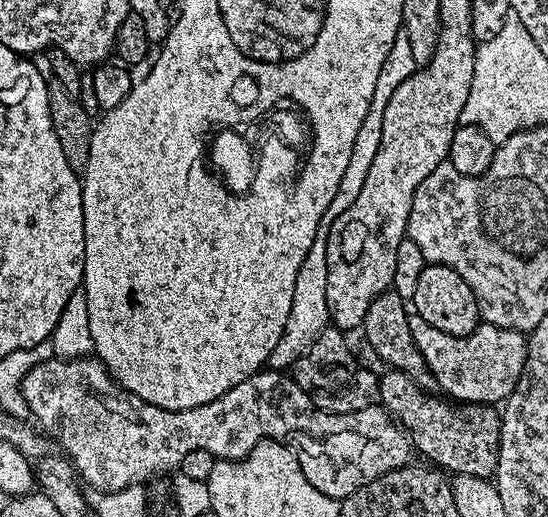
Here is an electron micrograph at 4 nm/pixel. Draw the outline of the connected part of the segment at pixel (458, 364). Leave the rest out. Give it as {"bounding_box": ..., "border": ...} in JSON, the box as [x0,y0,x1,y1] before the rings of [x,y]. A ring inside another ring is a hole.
{"bounding_box":[408,315,527,407],"border":[[[417,315],[410,316],[408,327],[424,363],[430,368],[435,386],[442,388],[447,398],[458,403],[494,407],[505,402],[516,387],[526,362],[527,334],[480,323],[467,337],[457,337],[440,331],[440,327],[432,327]]]}

